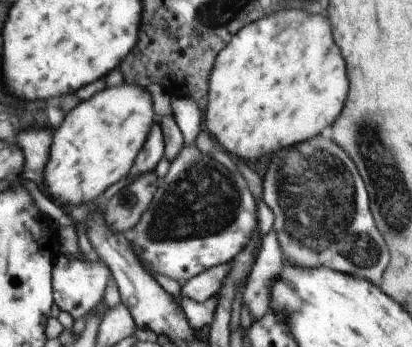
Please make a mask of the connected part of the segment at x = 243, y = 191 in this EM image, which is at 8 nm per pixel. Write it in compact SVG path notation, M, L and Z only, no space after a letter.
M184 145L178 156L170 162L166 176L158 182L152 202L140 214L140 222L132 227L133 253L150 276L166 276L176 282L194 278L208 268L228 262L248 242L252 230L257 230L254 203L242 175L230 172L209 153Z

